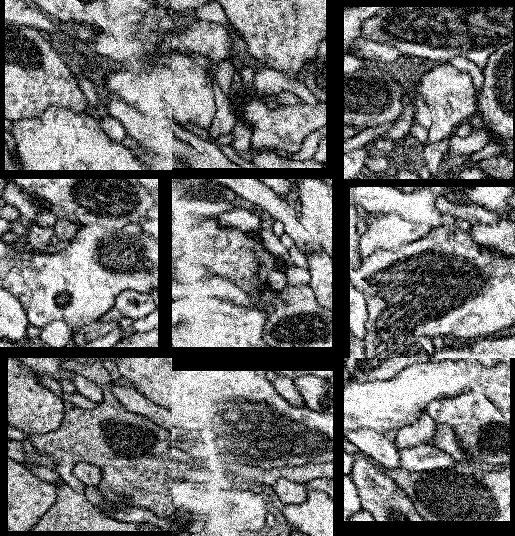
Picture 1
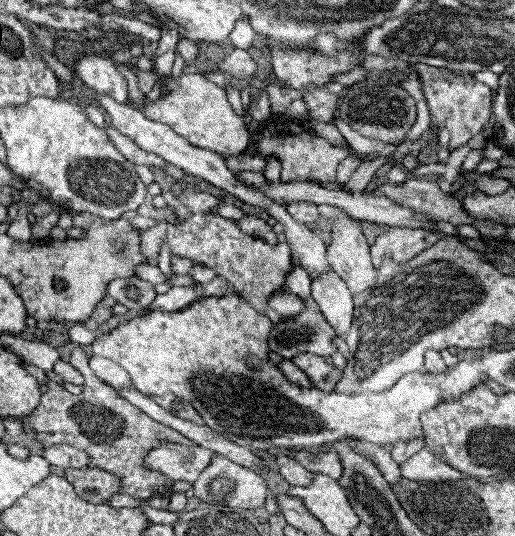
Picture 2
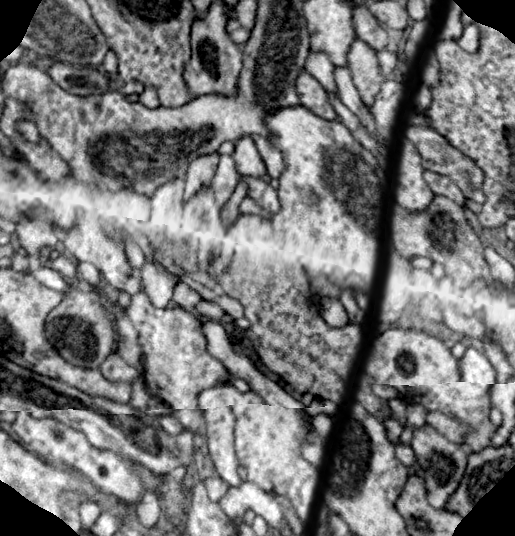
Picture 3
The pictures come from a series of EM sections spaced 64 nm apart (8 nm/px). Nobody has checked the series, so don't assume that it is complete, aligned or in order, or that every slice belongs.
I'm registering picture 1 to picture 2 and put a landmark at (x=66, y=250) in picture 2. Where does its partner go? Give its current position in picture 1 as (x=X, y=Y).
(x=66, y=259)

